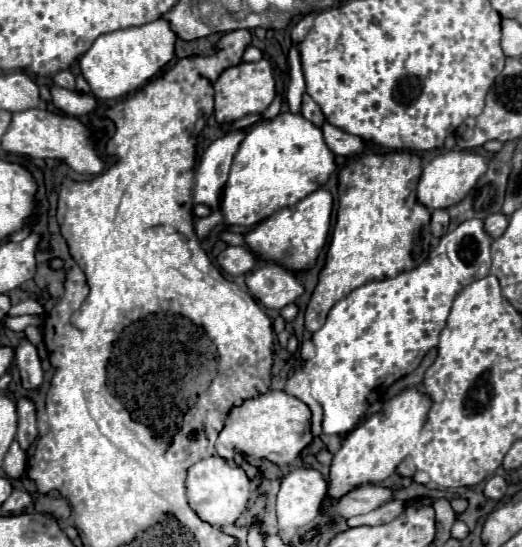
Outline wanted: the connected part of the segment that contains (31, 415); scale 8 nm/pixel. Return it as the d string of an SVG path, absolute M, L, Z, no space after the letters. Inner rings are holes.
M20 399L16 403L18 409L18 443L24 451L38 439L38 429L36 429L36 409L30 399Z

